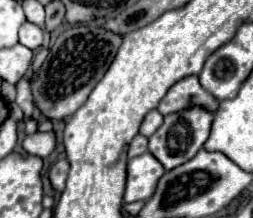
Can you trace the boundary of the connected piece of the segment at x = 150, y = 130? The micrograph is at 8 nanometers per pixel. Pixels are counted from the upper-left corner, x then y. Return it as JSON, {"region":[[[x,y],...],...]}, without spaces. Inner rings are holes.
{"region":[[[158,110],[148,112],[146,118],[144,118],[144,122],[142,122],[142,126],[140,126],[140,134],[142,136],[152,136],[162,126],[162,120],[164,120],[164,116]]]}

